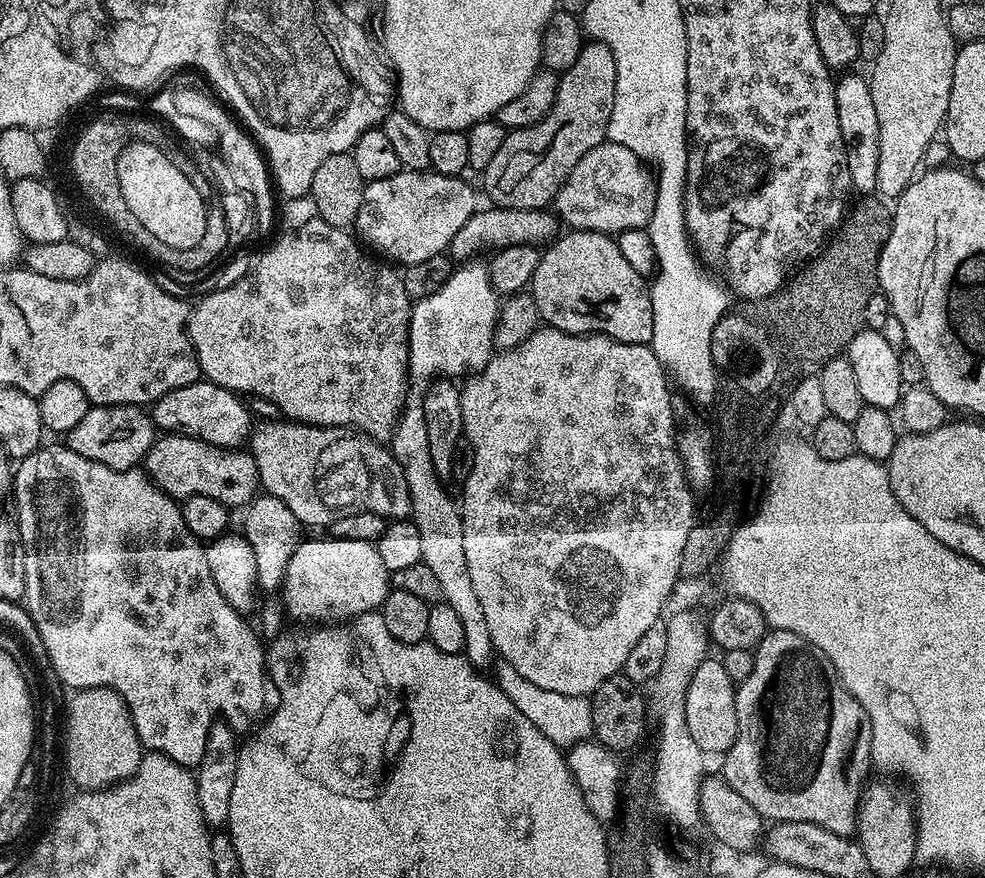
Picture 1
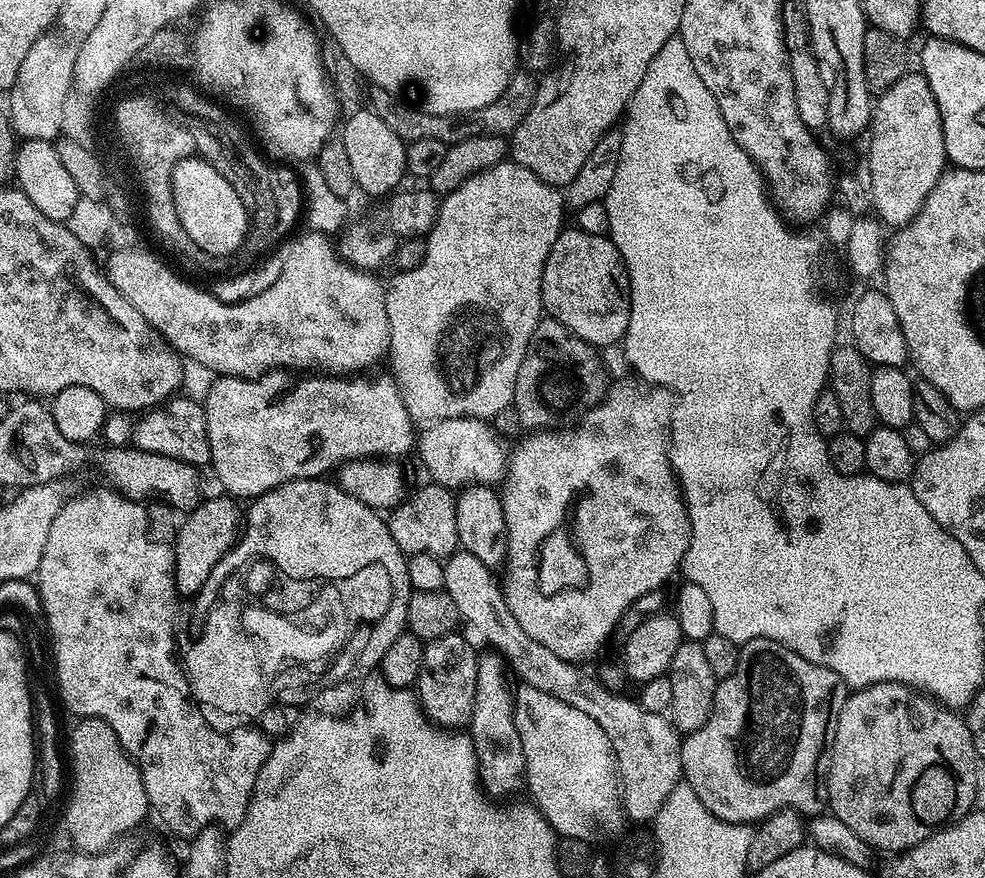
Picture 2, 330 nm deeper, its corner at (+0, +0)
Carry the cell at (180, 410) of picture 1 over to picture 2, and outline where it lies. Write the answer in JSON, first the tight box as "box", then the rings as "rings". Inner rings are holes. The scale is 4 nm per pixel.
{"box":[202,370,418,498],"rings":[[[292,370],[263,372],[251,380],[217,375],[202,403],[210,438],[210,468],[216,471],[223,491],[232,498],[255,498],[291,480],[327,477],[331,468],[339,470],[352,460],[400,458],[396,456],[413,451],[418,428],[404,405],[400,387],[391,375],[366,375],[370,374],[297,374]]]}

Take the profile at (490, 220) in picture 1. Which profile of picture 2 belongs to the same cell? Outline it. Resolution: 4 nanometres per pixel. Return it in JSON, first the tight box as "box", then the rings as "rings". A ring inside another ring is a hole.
{"box":[338,188,439,271],"rings":[[[407,188],[391,193],[385,200],[377,201],[360,220],[352,226],[343,229],[338,238],[338,251],[340,257],[348,264],[356,267],[360,271],[377,271],[376,268],[382,267],[388,260],[395,255],[398,240],[410,236],[426,236],[431,232],[436,216],[439,212],[439,199],[431,189],[425,190],[406,190]]]}

